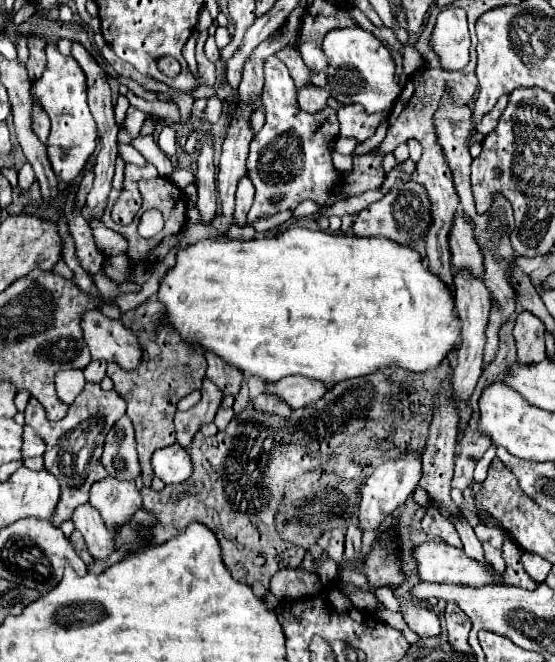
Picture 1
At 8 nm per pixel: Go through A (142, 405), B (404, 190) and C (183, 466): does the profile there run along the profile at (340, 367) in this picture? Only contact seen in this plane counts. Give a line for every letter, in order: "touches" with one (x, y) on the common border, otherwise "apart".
A: touches (183, 339)
B: touches (382, 236)
C: apart

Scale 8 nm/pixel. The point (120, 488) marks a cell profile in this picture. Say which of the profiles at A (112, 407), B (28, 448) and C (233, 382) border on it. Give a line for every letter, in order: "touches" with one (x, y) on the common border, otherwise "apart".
A: touches (91, 487)
B: apart
C: apart

